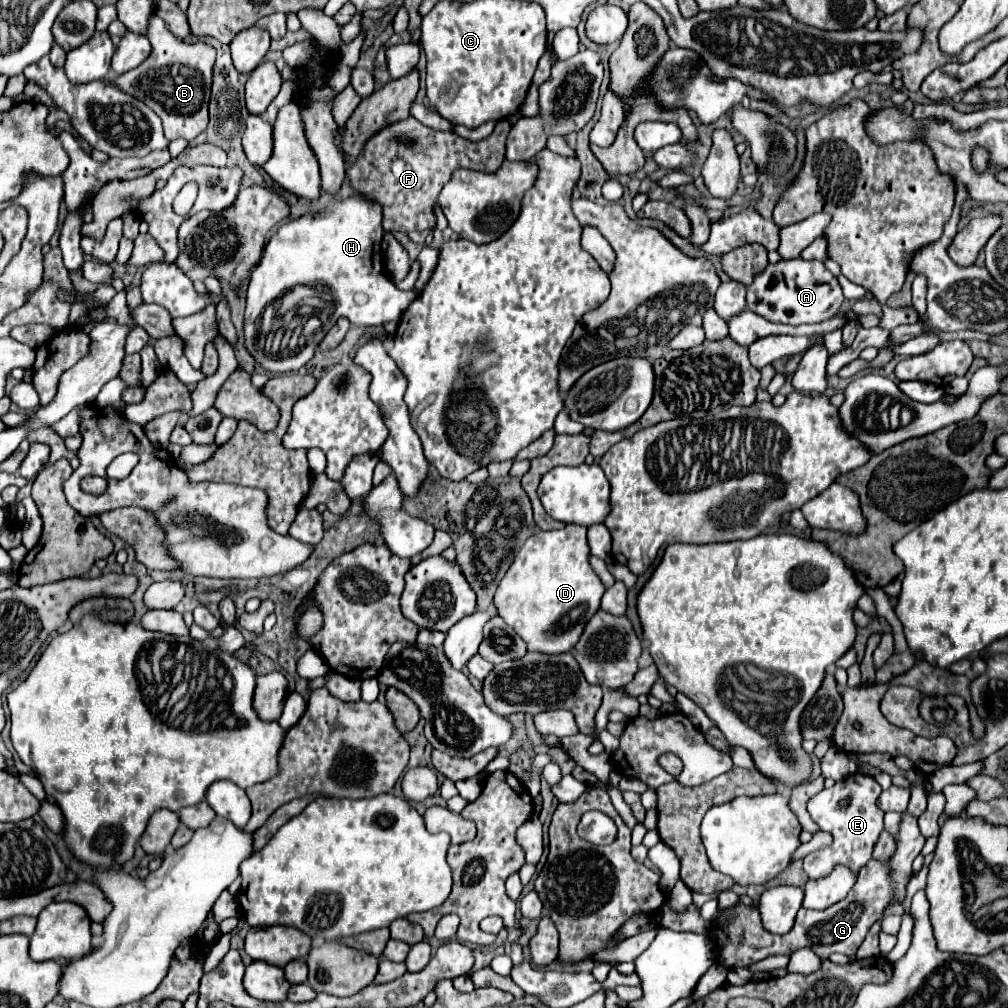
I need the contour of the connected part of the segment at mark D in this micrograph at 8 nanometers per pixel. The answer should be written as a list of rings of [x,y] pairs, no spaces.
[[[566,524],[562,530],[540,530],[524,542],[498,584],[494,604],[504,622],[528,644],[528,650],[560,654],[576,644],[584,624],[598,612],[604,590],[590,566],[586,528]]]

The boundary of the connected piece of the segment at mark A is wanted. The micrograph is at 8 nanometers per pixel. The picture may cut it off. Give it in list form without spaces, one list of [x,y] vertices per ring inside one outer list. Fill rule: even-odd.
[[[794,258],[780,260],[778,264],[768,262],[762,272],[754,274],[752,284],[746,286],[746,306],[758,316],[778,324],[800,326],[828,320],[840,312],[842,302],[844,294],[836,276],[832,276],[824,268],[824,264],[816,260],[808,262],[802,258]]]

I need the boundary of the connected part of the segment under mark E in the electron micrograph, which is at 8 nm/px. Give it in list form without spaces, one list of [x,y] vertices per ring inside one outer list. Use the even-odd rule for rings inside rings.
[[[856,772],[840,782],[836,782],[832,788],[824,788],[820,794],[816,794],[808,802],[808,812],[812,820],[818,824],[820,832],[832,834],[832,844],[826,848],[820,848],[804,858],[804,870],[810,878],[820,878],[826,876],[836,864],[844,864],[852,868],[852,872],[858,872],[870,858],[872,858],[872,848],[884,830],[884,812],[876,806],[876,800],[880,796],[882,788],[880,784],[862,772]],[[848,800],[846,806],[842,802]]]

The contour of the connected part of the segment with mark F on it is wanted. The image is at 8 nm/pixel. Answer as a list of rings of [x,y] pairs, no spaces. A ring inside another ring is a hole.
[[[408,116],[406,120],[400,120],[376,132],[372,140],[364,144],[364,150],[356,158],[356,162],[352,162],[350,168],[346,168],[346,178],[356,192],[374,198],[382,204],[384,208],[382,226],[386,232],[434,230],[436,228],[434,204],[440,190],[450,180],[452,172],[456,168],[496,172],[504,162],[508,132],[510,124],[506,120],[500,120],[492,136],[480,142],[470,142],[454,132],[432,130],[416,122],[416,118]]]

